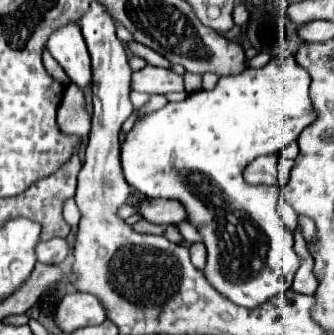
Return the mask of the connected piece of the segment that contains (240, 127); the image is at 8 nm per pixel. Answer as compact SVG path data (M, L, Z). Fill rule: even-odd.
M279 55L261 69L221 77L211 91L201 89L179 103L167 103L141 119L121 145L125 181L147 197L177 199L187 209L187 221L201 233L203 245L207 247L207 265L203 269L207 281L239 307L253 309L289 289L301 263L301 257L293 249L293 233L279 215L281 185L247 185L243 181L243 169L255 157L281 153L285 145L297 141L301 131L315 121L309 83L309 73L297 65L293 55Z

